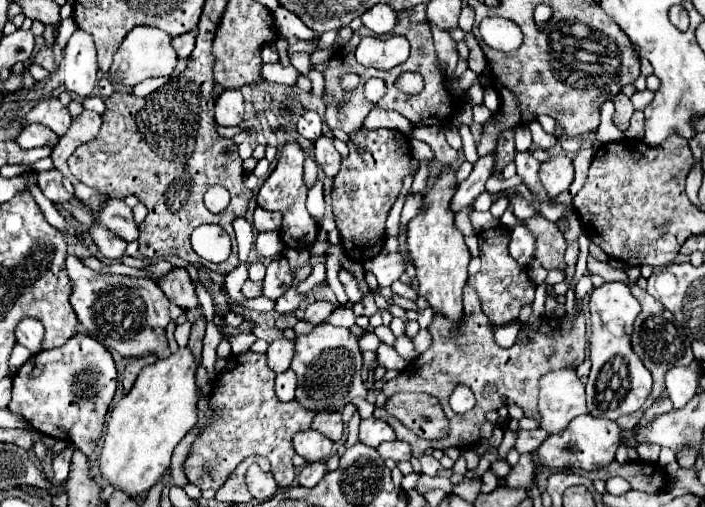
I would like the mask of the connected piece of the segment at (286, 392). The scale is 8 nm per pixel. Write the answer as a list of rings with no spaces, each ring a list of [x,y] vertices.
[[[287,370],[283,374],[277,374],[275,380],[275,392],[283,402],[289,402],[295,398],[295,388],[297,388],[297,376],[293,370]]]

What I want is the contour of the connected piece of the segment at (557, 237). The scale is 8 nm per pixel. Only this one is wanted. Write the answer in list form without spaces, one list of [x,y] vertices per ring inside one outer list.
[[[535,214],[533,218],[523,222],[537,238],[537,248],[535,248],[535,258],[541,260],[541,264],[545,264],[547,270],[561,270],[565,272],[565,248],[567,242],[563,238],[563,234],[559,232],[559,228],[543,218],[541,214]]]

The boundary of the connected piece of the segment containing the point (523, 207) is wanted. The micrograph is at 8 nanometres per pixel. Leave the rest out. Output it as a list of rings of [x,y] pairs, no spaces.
[[[517,194],[517,196],[511,198],[511,206],[513,206],[513,212],[515,212],[517,220],[525,220],[525,218],[529,218],[529,216],[535,214],[535,208],[521,194]]]

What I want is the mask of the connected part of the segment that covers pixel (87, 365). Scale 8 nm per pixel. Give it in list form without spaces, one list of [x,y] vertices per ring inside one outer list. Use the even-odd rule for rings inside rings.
[[[75,334],[69,338],[67,344],[39,352],[19,368],[19,372],[13,376],[13,400],[9,404],[9,410],[29,420],[33,428],[45,436],[65,440],[67,436],[65,432],[69,432],[69,442],[83,454],[91,456],[93,450],[97,448],[97,442],[105,426],[105,414],[115,394],[115,382],[117,382],[117,370],[109,350],[87,334]]]

